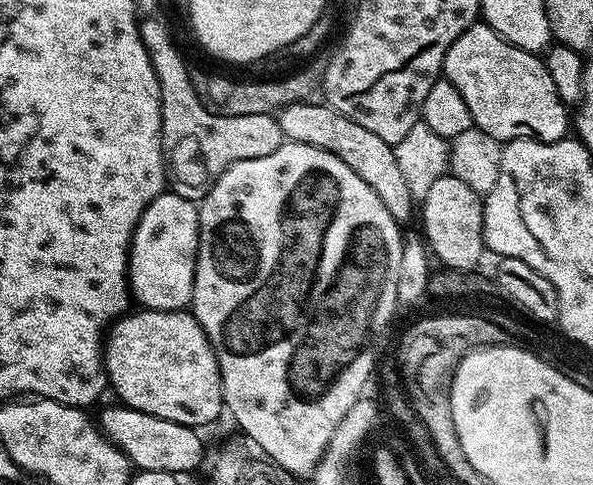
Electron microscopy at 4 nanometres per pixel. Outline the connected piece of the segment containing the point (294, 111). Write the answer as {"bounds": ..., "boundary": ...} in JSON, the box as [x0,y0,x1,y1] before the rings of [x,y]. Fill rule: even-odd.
{"bounds":[278,101,417,224],"boundary":[[[315,101],[293,102],[278,111],[279,127],[284,139],[288,142],[309,144],[313,148],[321,148],[337,156],[341,164],[353,168],[353,172],[357,172],[357,176],[361,176],[361,180],[365,180],[365,184],[369,184],[369,188],[377,192],[377,197],[381,204],[385,204],[389,216],[393,216],[400,224],[406,224],[411,218],[411,213],[414,210],[416,213],[417,199],[411,194],[408,181],[397,164],[394,145],[381,140],[381,136],[376,136],[374,132],[369,132],[369,128],[349,120],[349,116],[337,112],[327,105],[326,101]]]}

